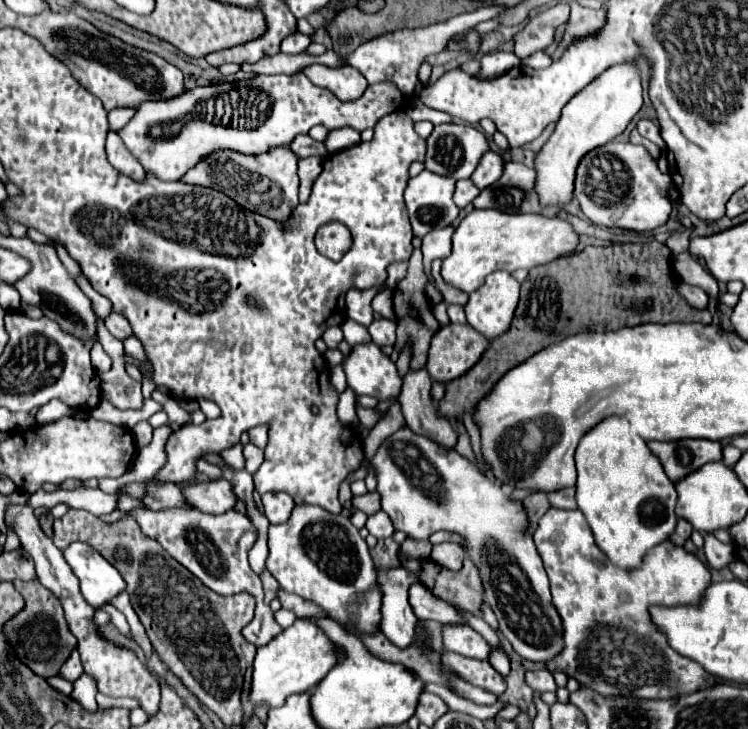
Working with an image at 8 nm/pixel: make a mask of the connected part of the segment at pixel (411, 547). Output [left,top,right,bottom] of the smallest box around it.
[401,537,431,557]

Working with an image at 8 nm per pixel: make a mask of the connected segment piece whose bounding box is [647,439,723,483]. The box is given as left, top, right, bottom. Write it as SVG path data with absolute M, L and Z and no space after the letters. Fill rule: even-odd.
M681 439L671 443L651 441L647 443L649 449L659 457L667 477L677 483L689 473L697 471L709 461L721 461L721 441L709 439Z

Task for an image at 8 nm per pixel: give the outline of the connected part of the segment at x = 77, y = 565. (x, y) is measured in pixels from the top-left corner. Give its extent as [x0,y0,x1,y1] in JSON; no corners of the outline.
[63,541,125,605]

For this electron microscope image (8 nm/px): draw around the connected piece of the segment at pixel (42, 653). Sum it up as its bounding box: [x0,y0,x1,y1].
[7,581,77,679]

